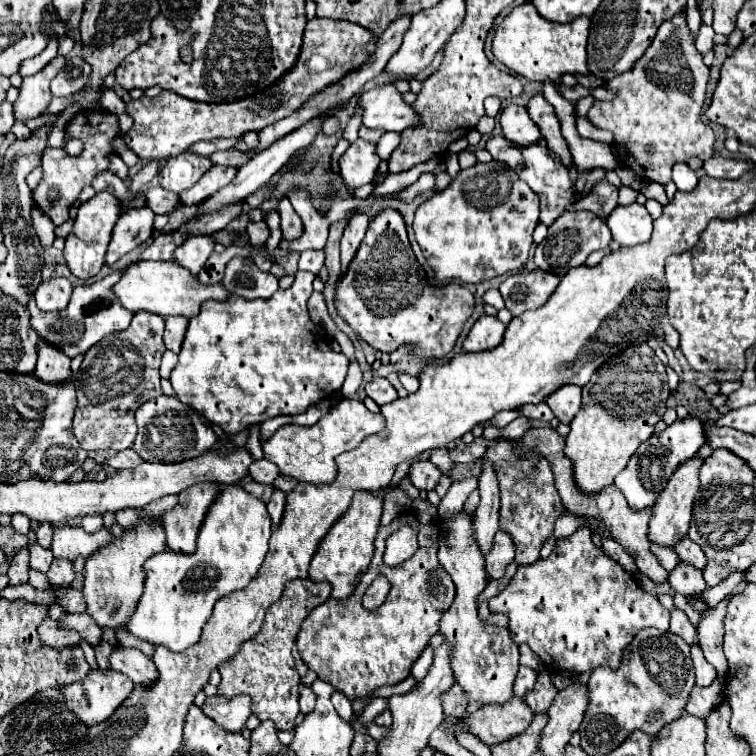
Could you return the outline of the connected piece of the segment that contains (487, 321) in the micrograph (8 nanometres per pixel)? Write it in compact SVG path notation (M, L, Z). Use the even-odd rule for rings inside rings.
M482 315L482 317L474 323L474 327L470 329L470 335L468 335L466 341L464 341L464 351L476 353L476 351L494 349L496 345L502 343L504 331L506 331L506 325L500 323L496 317Z

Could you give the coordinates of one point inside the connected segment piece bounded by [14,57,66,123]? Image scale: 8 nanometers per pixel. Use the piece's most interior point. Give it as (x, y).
(35, 95)

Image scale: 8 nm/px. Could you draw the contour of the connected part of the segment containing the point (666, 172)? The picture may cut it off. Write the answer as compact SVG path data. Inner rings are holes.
M678 13L670 21L664 21L660 25L652 45L644 53L644 57L636 61L632 71L616 75L606 83L606 87L618 89L618 95L610 101L594 101L592 109L588 111L588 119L596 127L612 131L614 151L622 167L632 169L642 179L666 185L672 179L672 165L686 163L690 157L700 157L702 161L706 161L714 155L714 131L700 119L708 73L710 69L704 65L702 55L696 51L694 41L688 35L686 17Z

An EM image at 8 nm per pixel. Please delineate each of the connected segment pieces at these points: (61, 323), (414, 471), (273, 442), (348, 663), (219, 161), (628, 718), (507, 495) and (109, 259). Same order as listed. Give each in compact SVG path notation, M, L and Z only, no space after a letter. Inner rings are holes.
M124 269L114 271L112 275L104 277L102 281L96 281L92 285L76 287L74 293L72 293L72 299L68 303L68 309L62 309L62 311L56 311L56 313L44 313L32 301L28 305L30 325L36 331L38 339L46 341L48 345L52 345L56 349L62 349L70 359L74 359L76 355L86 353L92 345L96 345L106 335L126 329L132 321L132 313L128 313L128 309L122 309L120 301L116 301L116 295L112 293L112 287L120 279L120 273L124 273Z
M414 461L408 475L414 487L418 487L420 491L432 491L438 485L438 479L442 477L440 469L436 469L436 465L432 465L430 461L422 461L422 463Z
M342 399L338 405L330 409L316 425L300 427L300 425L284 425L280 427L264 445L264 457L278 465L282 475L294 477L306 483L332 483L338 475L336 457L344 451L356 449L364 437L378 433L384 429L382 413L374 415L366 409L366 405L358 399Z
M402 515L394 519L388 527L378 527L376 533L376 551L374 559L358 583L356 591L344 599L328 599L304 619L296 649L300 659L318 673L320 679L328 681L334 689L342 691L350 701L368 699L372 693L384 685L396 685L410 675L412 663L420 657L424 647L430 643L430 637L438 633L438 621L444 611L454 601L454 583L448 573L440 567L436 551L438 551L438 527L418 525L418 551L404 561L402 565L388 567L382 561L384 541L390 533L398 531L400 525L416 525L414 515ZM378 575L386 575L392 589L388 599L374 611L366 611L362 607L362 595Z
M228 149L228 151L218 151L218 153L210 155L210 159L214 161L214 165L240 167L240 165L244 165L252 155L254 155L254 151L250 151L250 153L242 153L240 149Z
M642 629L634 643L624 651L617 670L598 667L588 681L590 705L580 725L580 747L588 755L608 755L636 729L658 735L662 727L676 721L684 713L690 691L694 687L694 669L690 647L682 637L660 633L658 629Z
M498 441L496 445L488 447L484 459L490 459L496 465L498 485L502 493L502 507L500 507L500 529L510 533L516 545L516 561L518 565L530 565L540 559L542 543L552 535L554 521L566 511L556 487L554 477L548 467L548 461L540 455L526 455L518 459L514 455L516 445L510 441Z
M130 209L120 215L116 229L112 231L112 241L106 253L106 265L116 263L124 253L142 247L152 237L154 213L152 209Z

